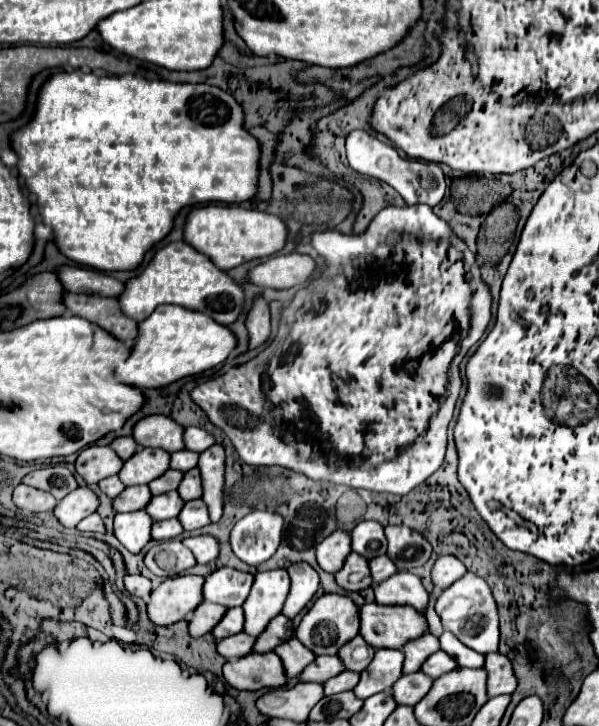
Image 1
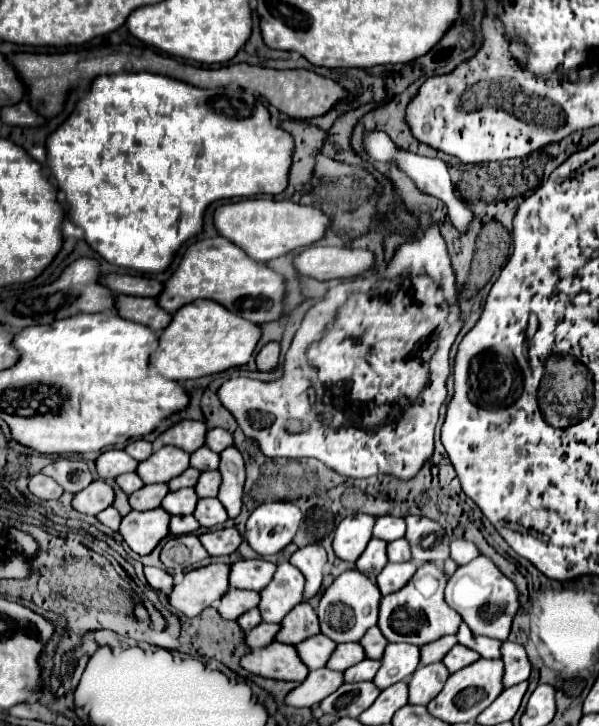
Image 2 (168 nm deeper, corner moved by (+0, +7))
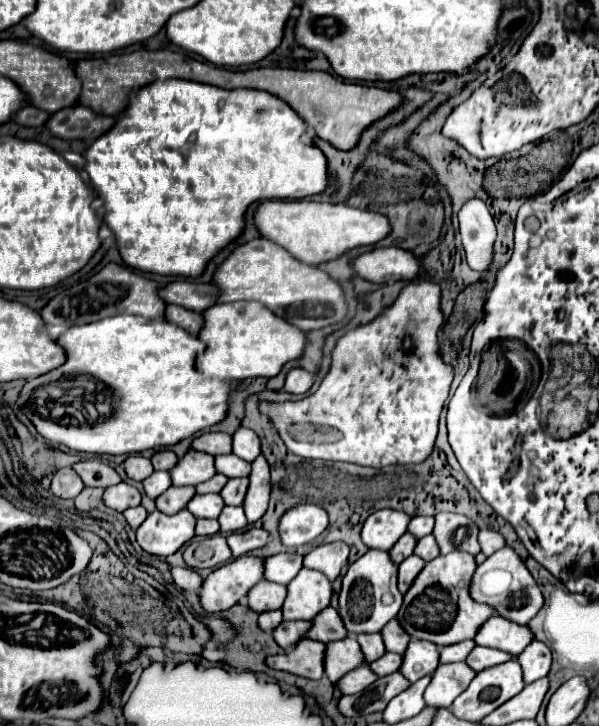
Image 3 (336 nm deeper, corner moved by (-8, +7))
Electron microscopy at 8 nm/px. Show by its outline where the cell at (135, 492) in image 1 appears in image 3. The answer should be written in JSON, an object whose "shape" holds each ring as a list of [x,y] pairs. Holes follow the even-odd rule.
{"shape":[[[172,487],[172,489],[166,489],[162,495],[158,495],[154,503],[158,511],[166,515],[174,515],[186,507],[186,503],[192,499],[194,493],[196,493],[194,487]]]}

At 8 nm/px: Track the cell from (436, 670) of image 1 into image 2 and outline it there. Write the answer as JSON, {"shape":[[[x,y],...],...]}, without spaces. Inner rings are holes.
{"shape":[[[454,645],[454,647],[452,647],[452,653],[448,653],[448,655],[444,657],[444,663],[446,663],[448,669],[454,673],[454,671],[460,671],[460,669],[472,665],[472,663],[478,661],[478,659],[480,659],[480,655],[478,655],[476,651],[468,649],[468,647],[464,647],[464,645]]]}

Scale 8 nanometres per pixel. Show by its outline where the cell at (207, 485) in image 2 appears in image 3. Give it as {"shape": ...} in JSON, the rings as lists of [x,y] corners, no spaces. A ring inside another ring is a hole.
{"shape":[[[248,477],[242,479],[228,479],[228,483],[222,487],[220,497],[224,499],[226,505],[242,505],[244,499],[244,489],[248,487]]]}

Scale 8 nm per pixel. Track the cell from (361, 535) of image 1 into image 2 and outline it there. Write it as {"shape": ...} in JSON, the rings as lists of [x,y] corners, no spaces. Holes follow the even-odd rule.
{"shape":[[[392,515],[378,517],[376,525],[374,525],[374,537],[384,539],[388,543],[404,537],[404,519],[402,517],[392,517]]]}

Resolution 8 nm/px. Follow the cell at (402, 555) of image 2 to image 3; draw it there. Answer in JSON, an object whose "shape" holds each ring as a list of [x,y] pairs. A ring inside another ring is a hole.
{"shape":[[[428,535],[428,537],[418,539],[418,543],[416,543],[416,547],[414,547],[414,555],[424,557],[424,561],[434,559],[434,557],[438,555],[438,549],[436,549],[436,541],[434,541],[434,537]]]}

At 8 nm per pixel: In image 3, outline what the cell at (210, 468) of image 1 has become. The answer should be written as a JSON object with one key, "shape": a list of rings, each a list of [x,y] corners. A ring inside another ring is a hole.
{"shape":[[[256,457],[252,463],[252,471],[250,471],[250,485],[244,497],[244,513],[248,523],[258,521],[266,509],[268,509],[268,497],[270,497],[270,467],[264,461],[264,457]]]}

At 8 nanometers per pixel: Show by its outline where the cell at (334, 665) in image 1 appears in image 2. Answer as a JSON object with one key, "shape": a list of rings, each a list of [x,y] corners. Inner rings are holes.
{"shape":[[[340,643],[332,653],[328,667],[334,671],[346,671],[348,667],[366,659],[366,653],[360,643]]]}

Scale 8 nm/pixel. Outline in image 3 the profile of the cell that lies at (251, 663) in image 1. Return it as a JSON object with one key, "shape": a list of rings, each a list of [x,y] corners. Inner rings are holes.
{"shape":[[[300,639],[294,649],[282,655],[266,657],[266,665],[270,669],[286,671],[306,679],[320,679],[324,675],[324,643],[316,643],[312,639]]]}

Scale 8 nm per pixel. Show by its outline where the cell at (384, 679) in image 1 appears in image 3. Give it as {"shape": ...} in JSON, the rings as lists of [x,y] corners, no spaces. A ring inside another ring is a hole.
{"shape":[[[410,639],[408,649],[402,657],[400,673],[410,681],[418,681],[424,675],[432,675],[438,667],[438,647],[428,641],[416,641]]]}

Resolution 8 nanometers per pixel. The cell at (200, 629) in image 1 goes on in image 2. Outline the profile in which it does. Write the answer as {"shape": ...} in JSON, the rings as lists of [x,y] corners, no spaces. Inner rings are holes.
{"shape":[[[230,587],[228,593],[218,601],[216,609],[224,619],[238,619],[248,609],[258,607],[258,603],[260,603],[258,591],[244,591],[244,589]]]}

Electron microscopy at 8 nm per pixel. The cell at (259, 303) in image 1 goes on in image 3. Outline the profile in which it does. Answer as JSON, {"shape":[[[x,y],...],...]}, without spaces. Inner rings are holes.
{"shape":[[[294,367],[294,369],[290,369],[288,375],[286,375],[284,391],[300,395],[300,393],[306,393],[306,391],[310,389],[312,383],[314,383],[314,379],[312,379],[312,375],[310,375],[306,369],[302,369],[302,367]]]}

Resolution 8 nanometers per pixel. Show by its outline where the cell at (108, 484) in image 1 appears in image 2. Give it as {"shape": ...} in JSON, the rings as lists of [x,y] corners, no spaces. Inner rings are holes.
{"shape":[[[124,473],[124,475],[120,475],[116,481],[118,481],[118,485],[124,489],[124,493],[128,493],[128,495],[144,487],[144,481],[142,481],[140,475],[136,475],[136,473]]]}

